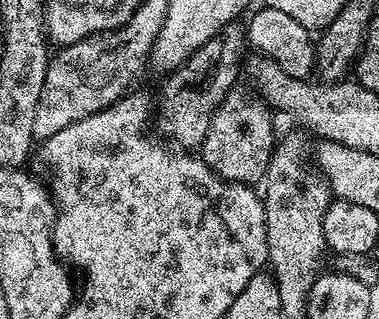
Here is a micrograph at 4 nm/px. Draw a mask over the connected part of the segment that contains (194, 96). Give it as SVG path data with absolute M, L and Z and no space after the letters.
M239 21L232 22L219 34L206 40L206 44L202 44L178 69L171 71L165 77L168 79L160 90L160 102L158 98L161 130L159 133L165 139L171 140L180 148L203 147L206 128L210 128L210 120L218 104L237 85L236 77L239 74L241 77L242 58L240 62L239 50L245 49L245 46L245 27Z

